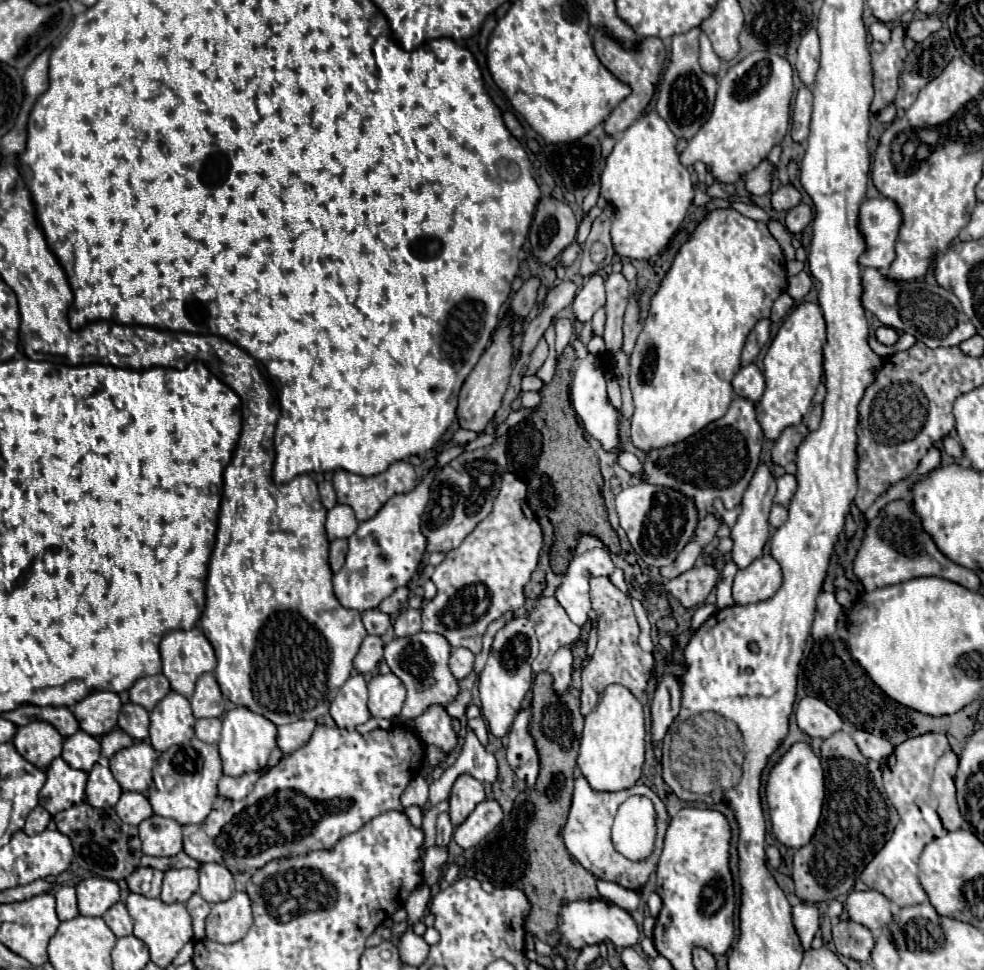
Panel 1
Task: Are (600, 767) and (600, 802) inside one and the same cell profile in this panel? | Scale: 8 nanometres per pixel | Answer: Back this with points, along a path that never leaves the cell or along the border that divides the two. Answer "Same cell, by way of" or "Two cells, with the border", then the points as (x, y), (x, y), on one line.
Two cells, with the border (578, 774), (585, 777), (591, 789), (597, 791), (597, 793), (625, 791), (625, 789), (630, 789), (633, 785), (638, 784)

